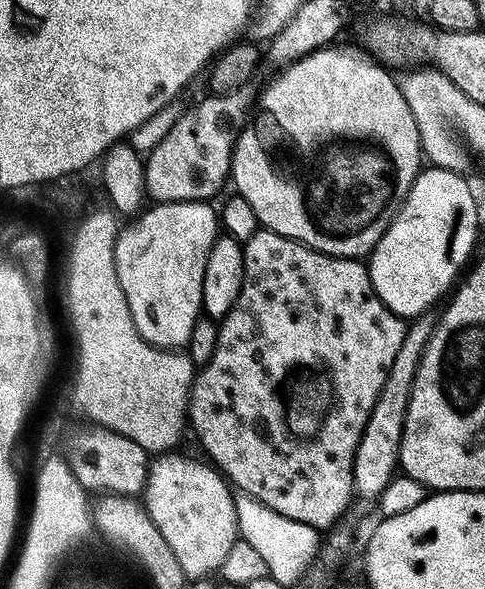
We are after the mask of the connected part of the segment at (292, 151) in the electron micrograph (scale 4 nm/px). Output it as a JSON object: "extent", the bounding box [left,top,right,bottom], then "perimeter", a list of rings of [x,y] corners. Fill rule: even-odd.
{"extent":[231,44,423,260],"perimeter":[[[332,44],[326,46],[324,49],[319,49],[312,51],[309,55],[303,56],[297,62],[291,63],[286,68],[282,69],[280,72],[274,73],[273,79],[265,86],[265,91],[263,89],[260,91],[259,97],[255,102],[255,109],[252,111],[251,117],[242,127],[239,135],[237,136],[237,141],[233,148],[233,163],[232,163],[232,173],[231,182],[232,185],[235,184],[236,193],[243,196],[243,200],[247,200],[247,204],[251,204],[251,208],[255,208],[255,216],[257,217],[258,223],[264,229],[275,232],[279,236],[284,238],[290,238],[296,242],[301,242],[305,246],[310,246],[312,250],[318,250],[324,254],[330,254],[333,258],[356,258],[358,260],[364,259],[366,256],[373,253],[374,248],[377,246],[377,242],[383,236],[383,232],[387,232],[387,228],[392,224],[393,217],[399,212],[399,208],[403,204],[403,200],[407,196],[407,192],[411,188],[411,184],[417,178],[417,175],[421,173],[423,169],[423,163],[421,163],[421,158],[423,162],[423,151],[421,149],[421,137],[419,136],[419,128],[415,124],[415,116],[411,116],[411,108],[407,108],[407,100],[403,100],[403,92],[399,85],[398,79],[392,78],[390,71],[386,69],[382,63],[378,62],[372,54],[366,52],[364,49],[356,50],[353,46],[339,46],[340,44]]]}

